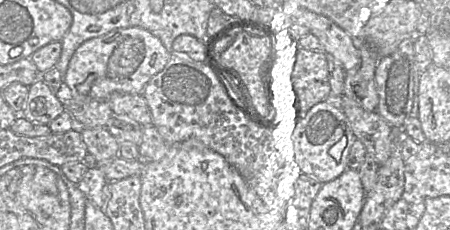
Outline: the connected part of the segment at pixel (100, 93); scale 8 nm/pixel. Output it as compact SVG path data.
M140 27L116 29L85 41L76 49L65 71L64 83L72 96L85 96L97 100L106 100L113 93L140 94L149 80L165 67L171 55L171 50L146 29Z

